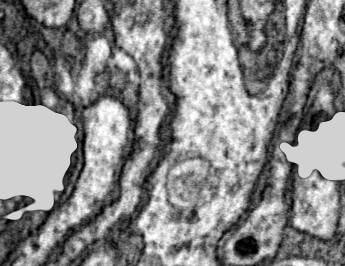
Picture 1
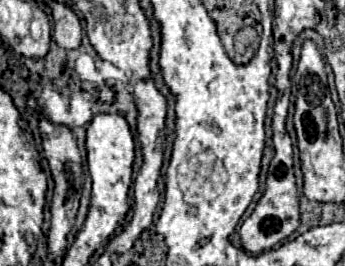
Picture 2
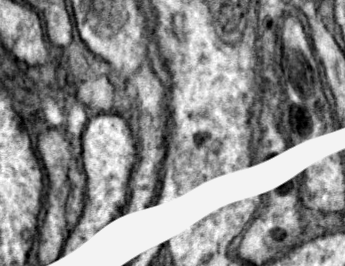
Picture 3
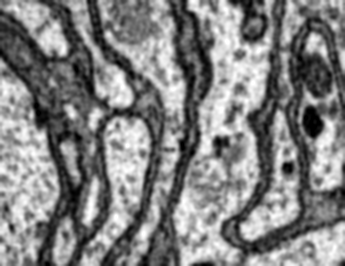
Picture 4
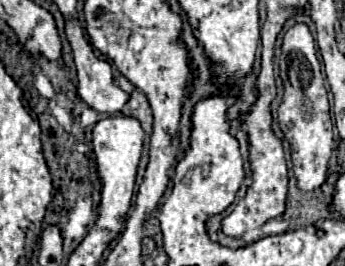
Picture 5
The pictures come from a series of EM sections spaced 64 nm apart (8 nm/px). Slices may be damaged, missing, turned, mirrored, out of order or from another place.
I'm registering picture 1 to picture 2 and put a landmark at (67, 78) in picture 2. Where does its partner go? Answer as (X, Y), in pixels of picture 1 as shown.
(81, 57)

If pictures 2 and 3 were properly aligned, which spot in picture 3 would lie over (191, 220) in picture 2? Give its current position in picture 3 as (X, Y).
(198, 239)

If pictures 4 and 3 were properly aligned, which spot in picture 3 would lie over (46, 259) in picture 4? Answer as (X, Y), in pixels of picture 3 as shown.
(33, 260)

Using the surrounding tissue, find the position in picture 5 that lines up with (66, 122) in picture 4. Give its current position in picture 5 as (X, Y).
(54, 125)

